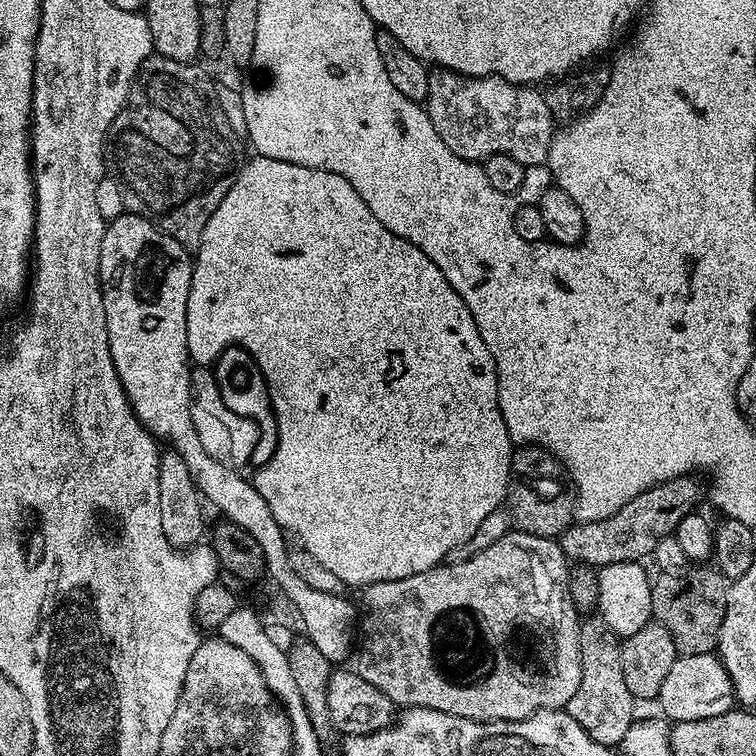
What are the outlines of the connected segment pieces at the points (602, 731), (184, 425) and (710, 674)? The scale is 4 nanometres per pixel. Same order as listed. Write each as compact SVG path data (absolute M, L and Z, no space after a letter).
M592 614L580 626L580 661L582 662L582 682L578 682L578 691L570 698L567 711L594 742L609 746L619 746L634 721L632 711L638 708L626 687L626 678L622 678L622 658L620 646L622 640L606 626L599 615Z
M125 214L111 221L105 227L102 238L102 250L100 251L100 293L104 303L104 313L106 314L106 330L108 331L108 341L110 342L110 358L114 358L114 370L118 370L118 378L124 383L124 392L128 395L128 401L132 404L132 409L136 411L136 416L145 428L149 429L153 436L161 441L173 440L173 445L180 446L183 440L192 440L194 433L192 430L192 385L194 383L194 372L190 367L188 359L188 343L186 342L186 302L190 294L192 285L192 265L194 263L190 252L187 252L185 245L181 241L175 240L173 236L167 236L161 228L156 228L150 221L141 216Z
M715 653L698 655L679 655L662 682L662 690L657 696L663 717L676 723L678 721L701 721L702 718L718 717L733 709L735 692L729 674Z

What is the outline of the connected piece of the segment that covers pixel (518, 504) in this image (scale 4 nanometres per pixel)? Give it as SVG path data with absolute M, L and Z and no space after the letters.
M520 446L513 451L506 508L510 513L511 523L519 531L535 536L559 537L560 533L573 523L573 485L564 465L548 449Z

